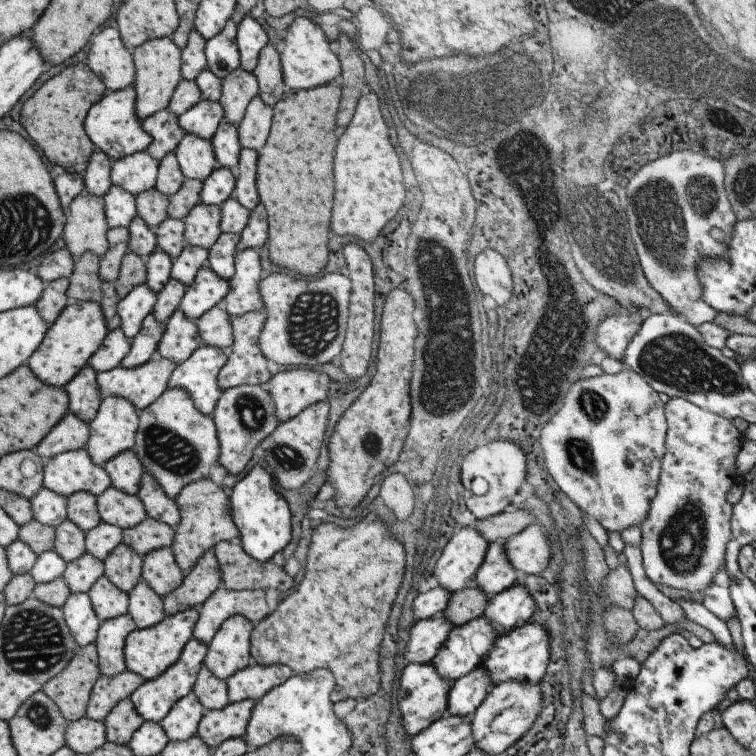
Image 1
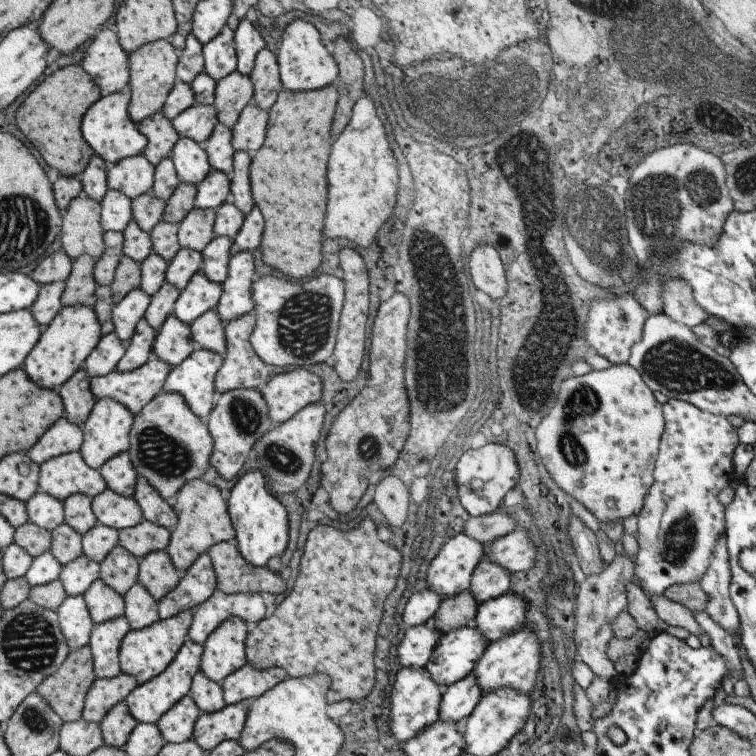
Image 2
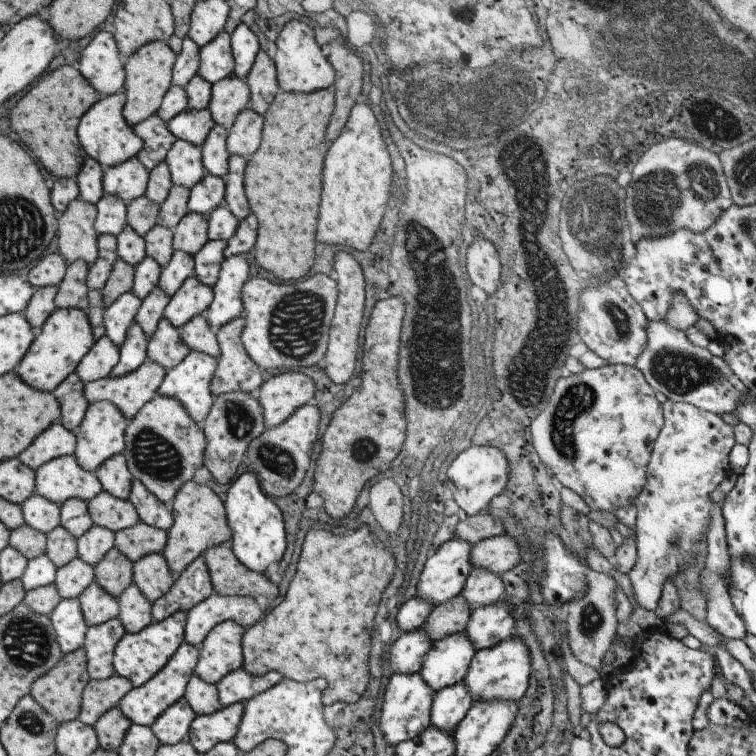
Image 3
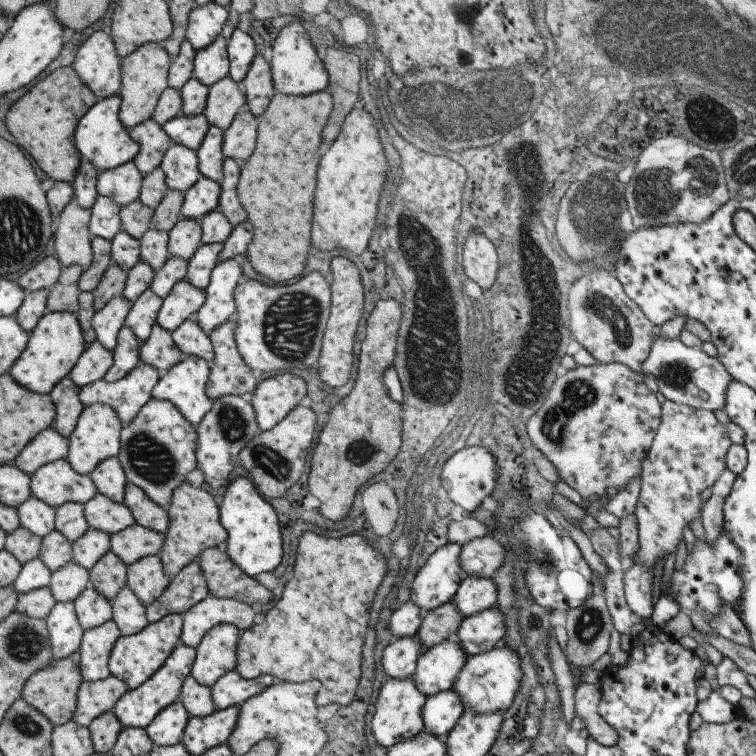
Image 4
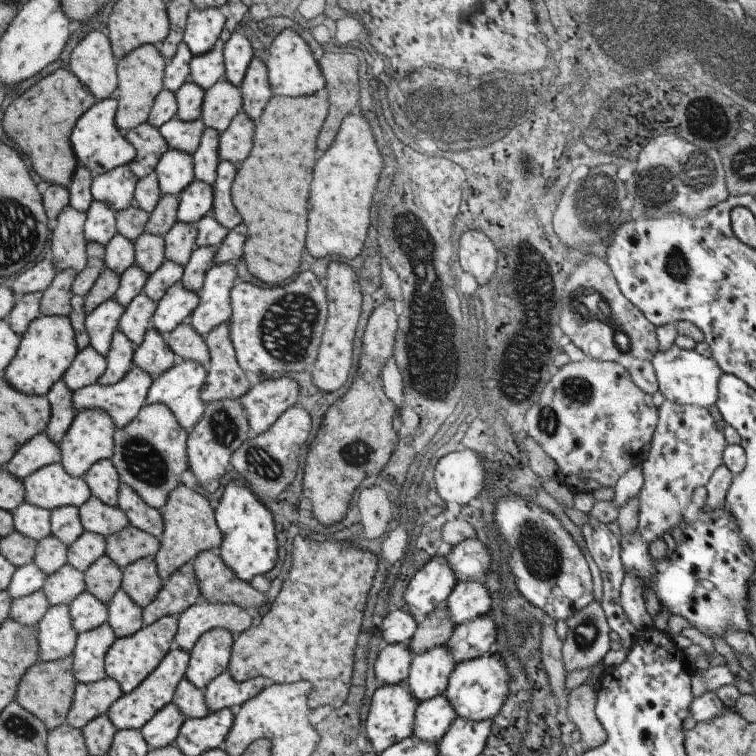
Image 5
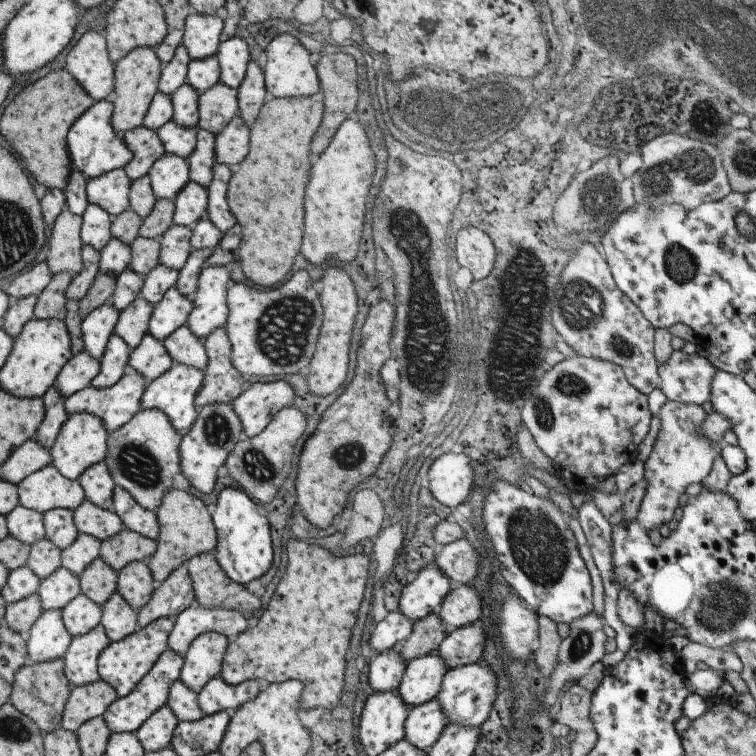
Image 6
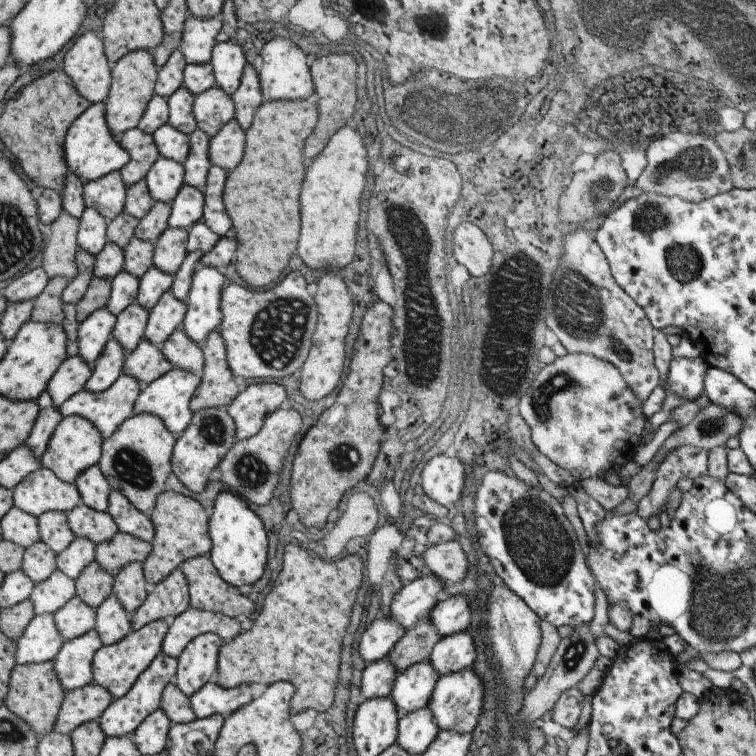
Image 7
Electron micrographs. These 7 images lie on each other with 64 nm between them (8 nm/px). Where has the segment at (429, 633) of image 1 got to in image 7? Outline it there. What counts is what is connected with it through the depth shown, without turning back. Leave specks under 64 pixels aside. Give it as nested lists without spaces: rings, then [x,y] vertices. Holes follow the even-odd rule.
[[[387,655],[377,662],[366,663],[359,678],[359,692],[361,697],[385,698],[393,688],[393,682],[397,678],[398,669],[387,660]]]

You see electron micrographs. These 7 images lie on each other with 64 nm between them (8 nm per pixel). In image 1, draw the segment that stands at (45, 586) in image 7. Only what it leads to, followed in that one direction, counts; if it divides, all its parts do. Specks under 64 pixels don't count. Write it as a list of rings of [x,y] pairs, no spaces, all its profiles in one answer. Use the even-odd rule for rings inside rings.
[[[85,552],[80,558],[67,563],[61,576],[71,593],[87,593],[87,590],[93,585],[93,582],[102,576],[103,570],[102,562],[92,558]]]

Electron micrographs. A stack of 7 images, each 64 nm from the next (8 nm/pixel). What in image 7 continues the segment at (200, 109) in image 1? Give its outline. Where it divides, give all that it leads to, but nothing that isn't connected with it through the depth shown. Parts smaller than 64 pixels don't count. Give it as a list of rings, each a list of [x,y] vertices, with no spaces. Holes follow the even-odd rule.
[[[167,123],[152,132],[153,144],[159,152],[159,157],[173,159],[182,163],[189,152],[189,136],[171,128]]]

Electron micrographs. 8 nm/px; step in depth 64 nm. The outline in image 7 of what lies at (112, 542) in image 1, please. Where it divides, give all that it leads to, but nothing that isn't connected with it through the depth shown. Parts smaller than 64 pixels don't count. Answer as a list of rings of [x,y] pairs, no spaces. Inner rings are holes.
[[[74,537],[69,546],[57,553],[55,568],[63,572],[67,578],[77,578],[89,562],[93,561],[95,544],[85,538]]]

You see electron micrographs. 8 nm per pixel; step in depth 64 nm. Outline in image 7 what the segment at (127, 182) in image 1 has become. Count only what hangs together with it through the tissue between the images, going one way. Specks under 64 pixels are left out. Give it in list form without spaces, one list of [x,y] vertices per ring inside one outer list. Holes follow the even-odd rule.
[[[117,170],[101,178],[87,181],[82,190],[85,207],[97,210],[107,223],[122,212],[126,186]]]

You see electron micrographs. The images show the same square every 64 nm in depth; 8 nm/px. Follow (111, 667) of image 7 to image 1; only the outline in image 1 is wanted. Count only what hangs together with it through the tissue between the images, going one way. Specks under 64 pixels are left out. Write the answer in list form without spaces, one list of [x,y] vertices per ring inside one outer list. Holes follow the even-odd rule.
[[[189,608],[174,613],[151,627],[134,629],[124,641],[122,656],[124,668],[133,672],[143,681],[149,681],[160,676],[177,658],[187,640],[192,637],[192,629],[198,618],[197,608]]]

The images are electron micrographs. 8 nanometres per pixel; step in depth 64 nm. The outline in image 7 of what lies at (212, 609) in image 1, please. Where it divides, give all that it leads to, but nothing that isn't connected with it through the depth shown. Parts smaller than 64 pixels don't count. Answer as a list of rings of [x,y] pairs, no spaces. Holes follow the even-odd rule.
[[[187,607],[181,614],[169,620],[168,626],[161,640],[161,652],[173,658],[177,658],[187,643],[200,634],[217,634],[223,643],[226,643],[242,632],[241,625],[235,618],[191,607]]]

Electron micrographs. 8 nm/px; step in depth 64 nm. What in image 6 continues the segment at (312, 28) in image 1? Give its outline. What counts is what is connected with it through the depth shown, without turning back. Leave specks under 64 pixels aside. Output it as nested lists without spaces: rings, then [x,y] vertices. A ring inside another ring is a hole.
[[[281,34],[267,44],[264,52],[265,64],[261,68],[268,98],[299,98],[319,94],[319,80],[315,68],[310,64],[309,51],[301,41],[293,36]]]

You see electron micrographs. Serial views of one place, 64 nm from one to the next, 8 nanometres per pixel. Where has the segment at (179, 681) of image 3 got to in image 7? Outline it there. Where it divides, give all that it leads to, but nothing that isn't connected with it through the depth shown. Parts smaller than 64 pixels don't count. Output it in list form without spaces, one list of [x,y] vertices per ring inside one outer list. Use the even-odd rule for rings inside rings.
[[[159,652],[151,664],[137,676],[133,686],[121,698],[113,699],[97,719],[97,724],[105,737],[130,736],[135,728],[145,720],[145,716],[149,716],[151,712],[158,709],[159,702],[161,702],[161,692],[167,684],[174,680],[176,668],[177,658],[165,656],[163,652]]]

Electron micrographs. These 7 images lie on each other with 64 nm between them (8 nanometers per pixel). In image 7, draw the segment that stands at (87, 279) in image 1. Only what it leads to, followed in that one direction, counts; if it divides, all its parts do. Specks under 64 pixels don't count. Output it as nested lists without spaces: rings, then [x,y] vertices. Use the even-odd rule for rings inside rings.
[[[63,276],[49,279],[45,288],[33,299],[29,321],[61,324],[63,320],[61,293],[69,280]]]

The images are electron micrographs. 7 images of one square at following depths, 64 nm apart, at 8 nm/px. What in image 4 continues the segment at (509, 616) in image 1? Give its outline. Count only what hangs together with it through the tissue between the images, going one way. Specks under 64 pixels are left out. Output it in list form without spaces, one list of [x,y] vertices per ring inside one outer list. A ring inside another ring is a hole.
[[[493,606],[487,608],[487,610],[477,612],[477,614],[465,617],[459,624],[459,630],[455,633],[454,638],[459,640],[461,650],[467,654],[467,657],[470,657],[491,650],[496,642],[503,638],[505,630],[505,616],[499,611],[499,608]]]

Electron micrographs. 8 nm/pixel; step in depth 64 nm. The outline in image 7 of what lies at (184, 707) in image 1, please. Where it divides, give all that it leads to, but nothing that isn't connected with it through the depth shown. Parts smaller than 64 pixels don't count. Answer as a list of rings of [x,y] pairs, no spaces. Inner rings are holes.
[[[161,708],[155,709],[149,716],[145,716],[145,720],[131,733],[130,739],[140,755],[157,754],[165,748],[167,732],[171,725]]]

